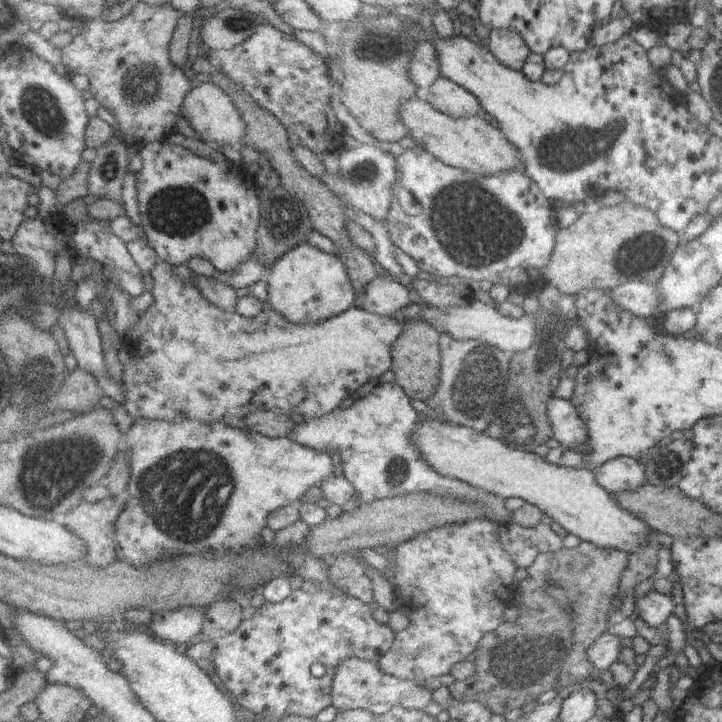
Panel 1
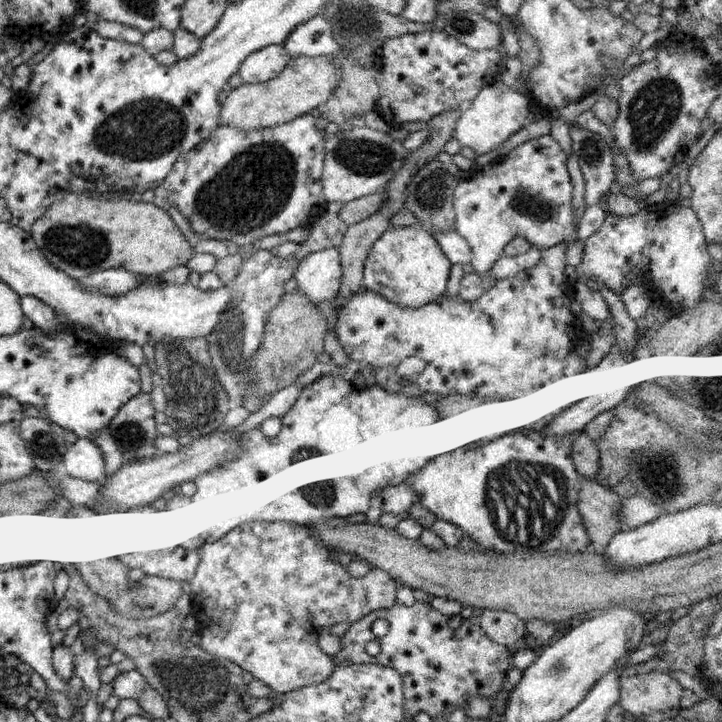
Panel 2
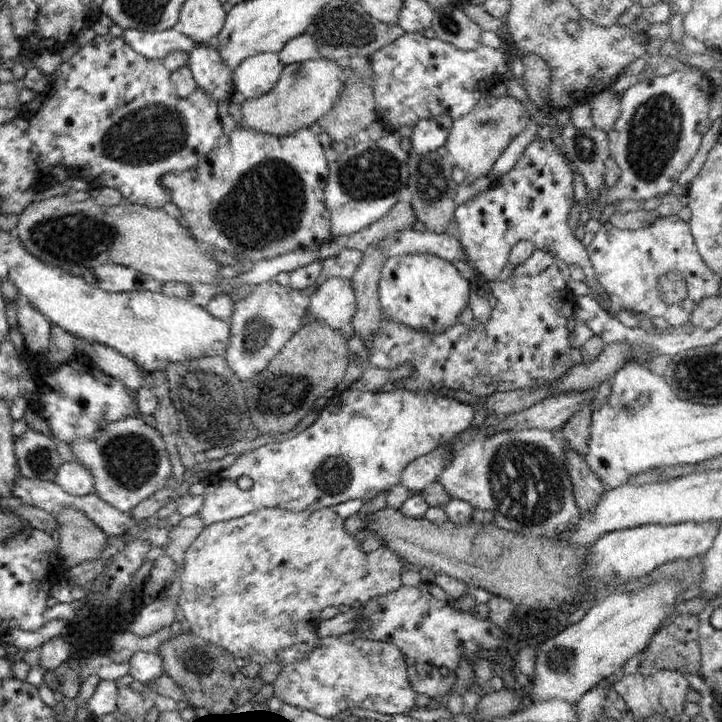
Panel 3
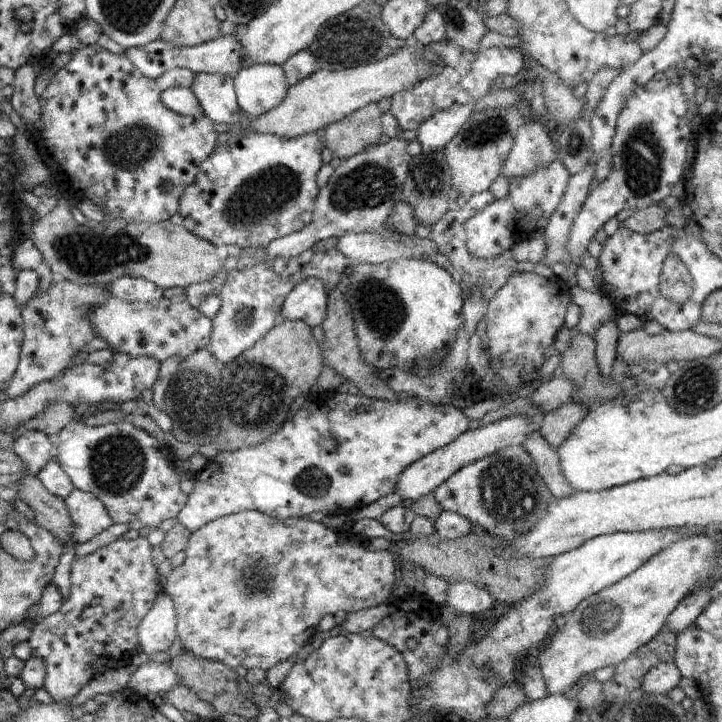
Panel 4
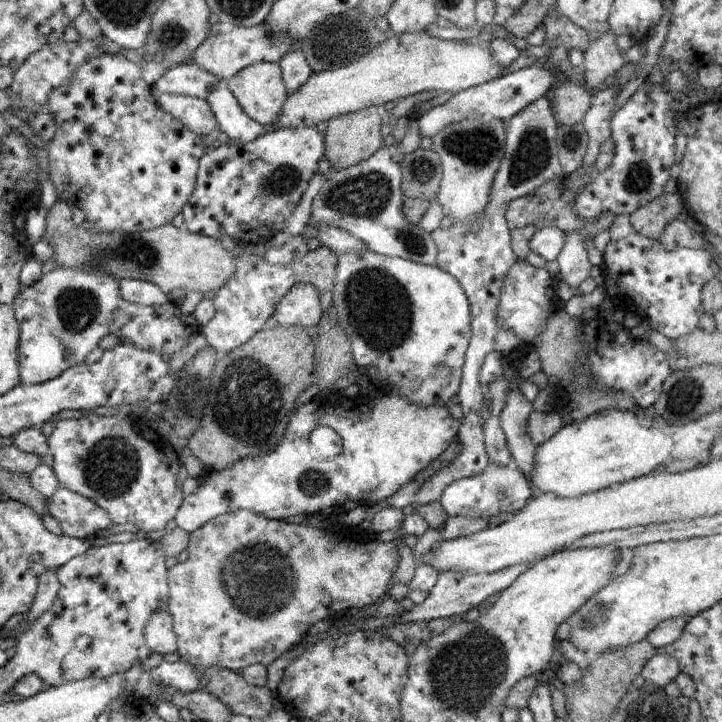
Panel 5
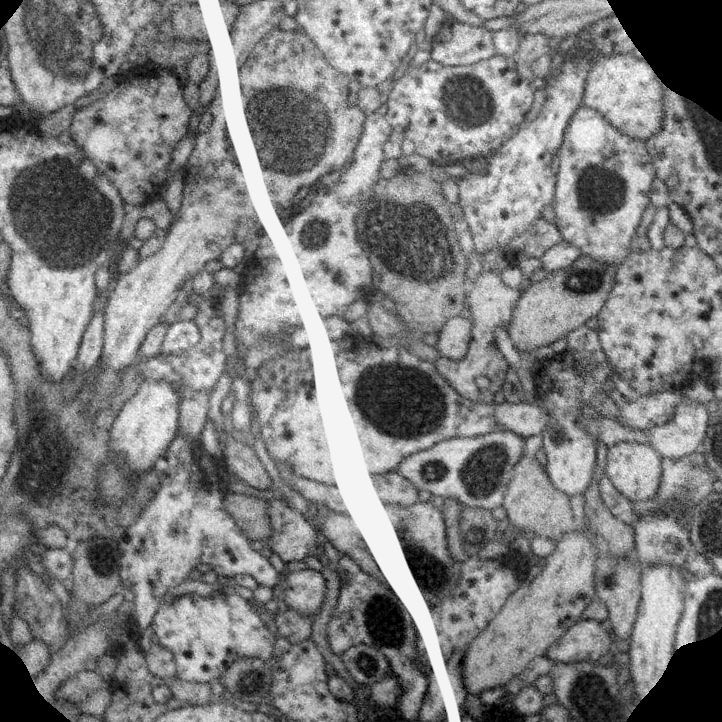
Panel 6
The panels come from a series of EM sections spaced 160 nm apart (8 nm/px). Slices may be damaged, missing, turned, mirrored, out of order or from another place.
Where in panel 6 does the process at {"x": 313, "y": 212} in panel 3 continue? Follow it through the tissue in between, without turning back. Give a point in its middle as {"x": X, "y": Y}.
{"x": 565, "y": 387}

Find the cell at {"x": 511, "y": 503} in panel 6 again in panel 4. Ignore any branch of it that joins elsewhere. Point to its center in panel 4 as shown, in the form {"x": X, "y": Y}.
{"x": 363, "y": 128}

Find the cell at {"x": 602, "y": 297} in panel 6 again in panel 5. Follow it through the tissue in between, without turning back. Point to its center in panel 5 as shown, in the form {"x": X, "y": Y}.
{"x": 177, "y": 259}

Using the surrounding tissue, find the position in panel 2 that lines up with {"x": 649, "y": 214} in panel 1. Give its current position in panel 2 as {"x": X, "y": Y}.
{"x": 59, "y": 206}

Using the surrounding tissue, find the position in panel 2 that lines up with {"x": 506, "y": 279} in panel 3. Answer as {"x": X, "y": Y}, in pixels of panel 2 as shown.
{"x": 499, "y": 269}

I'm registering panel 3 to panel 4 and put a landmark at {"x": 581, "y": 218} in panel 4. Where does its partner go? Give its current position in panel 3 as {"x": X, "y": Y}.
{"x": 579, "y": 214}

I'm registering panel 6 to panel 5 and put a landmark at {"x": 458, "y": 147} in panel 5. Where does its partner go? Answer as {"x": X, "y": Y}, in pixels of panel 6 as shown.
{"x": 457, "y": 576}

